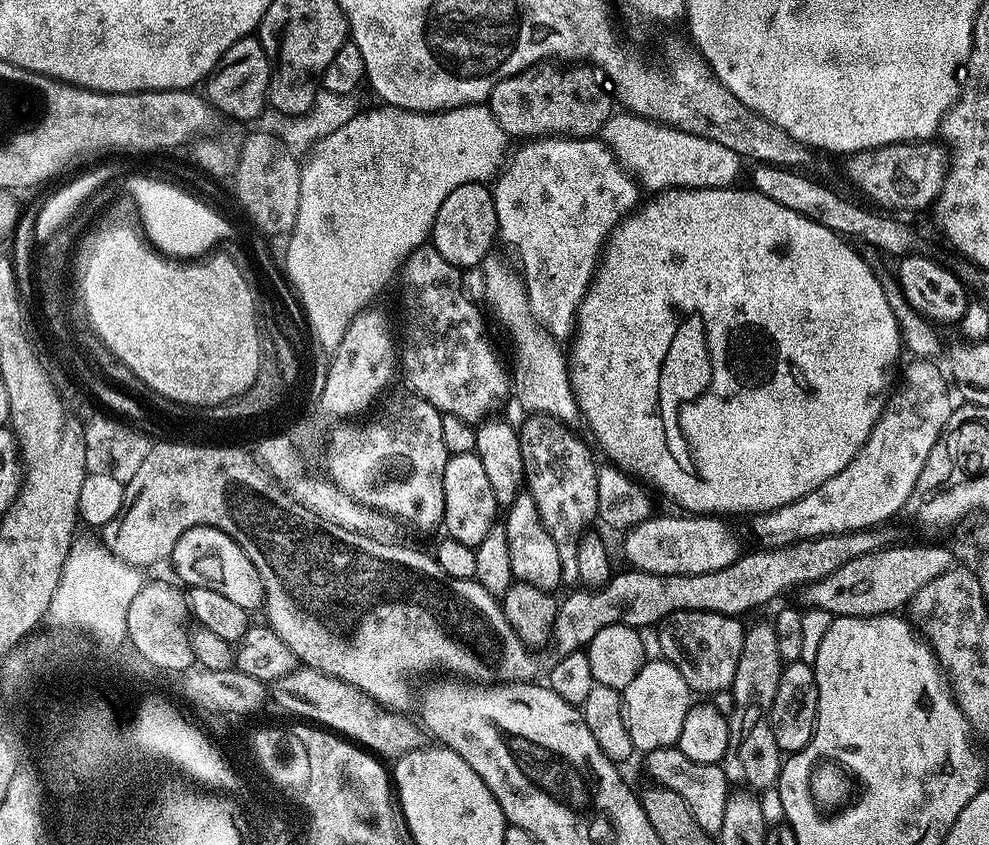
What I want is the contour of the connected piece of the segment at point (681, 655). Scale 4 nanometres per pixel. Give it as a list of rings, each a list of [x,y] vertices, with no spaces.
[[[675,612],[670,614],[665,620],[660,621],[658,625],[658,631],[656,640],[660,643],[659,655],[674,666],[674,670],[678,670],[678,674],[682,674],[682,678],[686,678],[686,686],[691,688],[693,693],[700,694],[700,692],[706,692],[706,694],[713,694],[724,689],[731,689],[732,679],[734,678],[734,670],[738,666],[738,654],[742,650],[742,642],[744,641],[744,633],[746,631],[745,625],[740,625],[741,621],[735,616],[723,616],[721,612]]]

